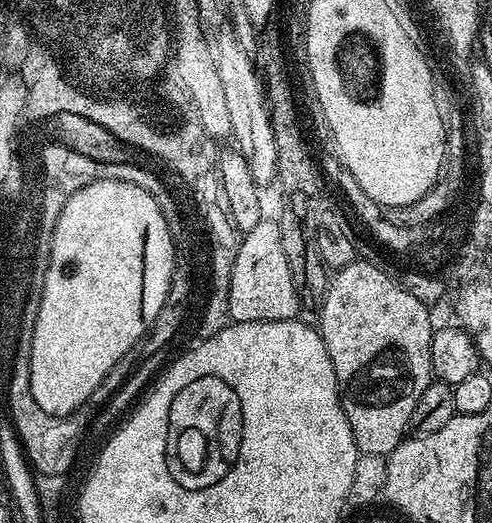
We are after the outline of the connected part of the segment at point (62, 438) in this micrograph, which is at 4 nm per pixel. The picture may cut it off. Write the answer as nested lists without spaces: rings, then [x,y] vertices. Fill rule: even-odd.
[[[130,356],[120,358],[116,362],[116,365],[108,370],[100,385],[96,386],[96,389],[92,392],[86,404],[77,411],[70,412],[63,417],[48,415],[48,417],[44,418],[44,416],[40,416],[42,422],[38,422],[38,424],[42,428],[17,429],[17,435],[21,441],[27,461],[38,474],[63,475],[66,473],[65,471],[71,466],[74,460],[76,448],[80,442],[80,435],[83,434],[88,422],[94,416],[92,411],[100,409],[102,403],[107,400],[108,396],[117,390],[118,384],[127,378],[134,366],[132,361],[134,360]]]

